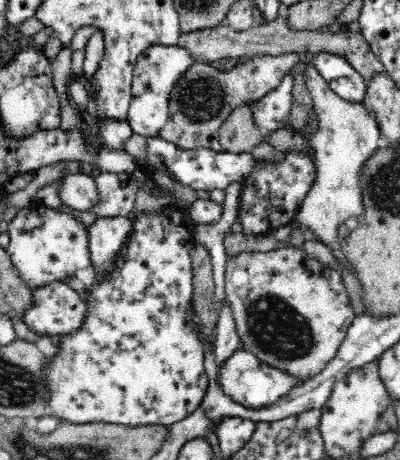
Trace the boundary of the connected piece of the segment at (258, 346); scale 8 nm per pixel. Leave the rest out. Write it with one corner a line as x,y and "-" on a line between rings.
295,247
280,248
279,250
272,250
271,252
254,252
245,251
236,257
228,258
226,261
225,271
225,295
229,300
229,305
232,307
232,316
236,325
236,332
240,337
240,343
244,351
250,351
256,359
264,364
269,364
286,374
295,376
297,380
306,381
313,376
316,376
324,367
336,357
340,346
345,339
347,330
351,327
352,321
357,315
351,307
346,287
339,270
332,270
331,267
323,265
318,260
310,258
304,250

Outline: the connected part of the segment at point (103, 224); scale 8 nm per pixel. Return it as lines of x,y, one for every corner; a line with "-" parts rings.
98,217
89,227
91,264
98,279
108,278
112,274
113,262
120,254
120,248
128,242
134,231
131,222
130,217

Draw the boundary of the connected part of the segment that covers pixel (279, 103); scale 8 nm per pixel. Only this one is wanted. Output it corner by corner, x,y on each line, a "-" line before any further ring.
290,70
274,91
268,92
251,108
254,123
262,130
274,131
287,127
293,84
294,78

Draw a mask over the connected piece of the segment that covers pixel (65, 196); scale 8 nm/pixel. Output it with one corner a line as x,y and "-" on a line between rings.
75,168
64,174
58,191
61,202
76,211
88,212
97,203
95,178

